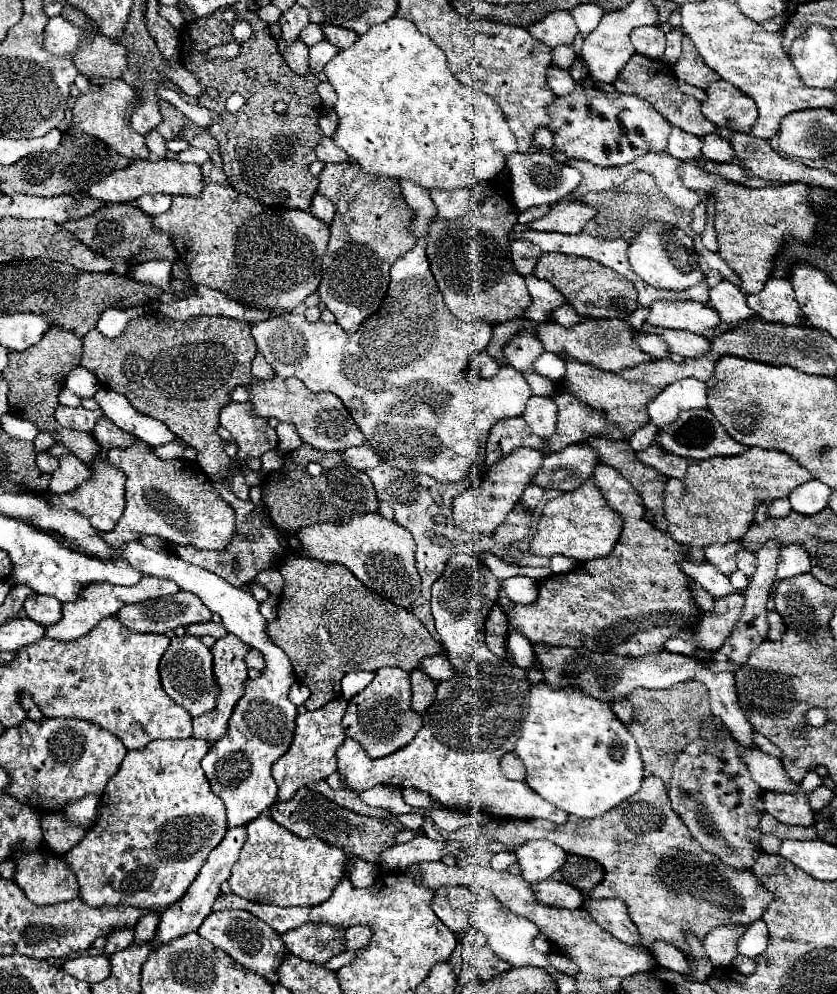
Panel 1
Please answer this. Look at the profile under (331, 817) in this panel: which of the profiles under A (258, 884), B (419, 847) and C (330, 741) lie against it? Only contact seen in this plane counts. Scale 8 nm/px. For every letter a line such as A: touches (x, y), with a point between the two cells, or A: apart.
A: touches (306, 837)
B: touches (384, 850)
C: touches (293, 795)

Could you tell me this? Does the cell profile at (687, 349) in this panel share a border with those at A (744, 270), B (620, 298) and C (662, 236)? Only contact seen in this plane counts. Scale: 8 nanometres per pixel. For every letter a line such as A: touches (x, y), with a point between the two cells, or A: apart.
A: apart
B: apart
C: apart

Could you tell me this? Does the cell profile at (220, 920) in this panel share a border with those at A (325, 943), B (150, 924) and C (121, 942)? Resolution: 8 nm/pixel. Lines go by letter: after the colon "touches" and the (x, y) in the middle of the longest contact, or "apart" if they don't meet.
A: touches (284, 943)
B: apart
C: apart

